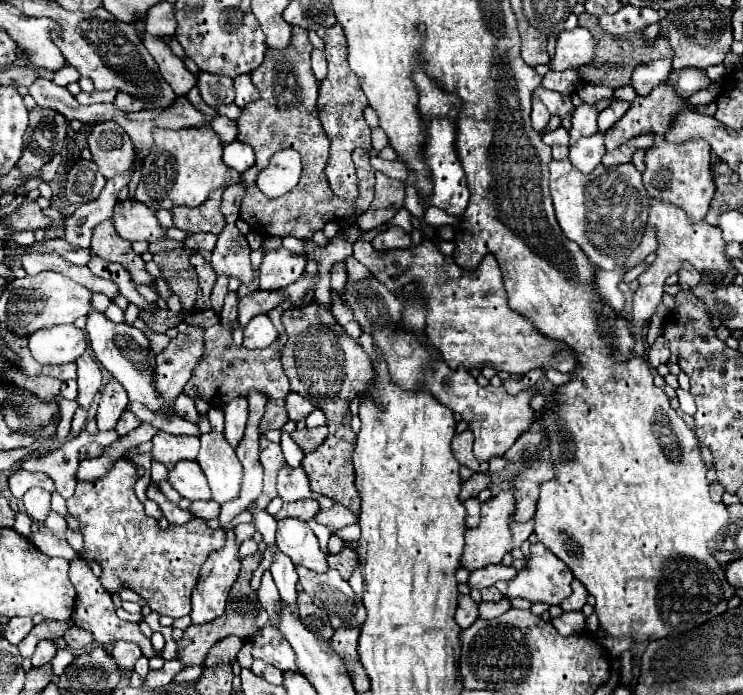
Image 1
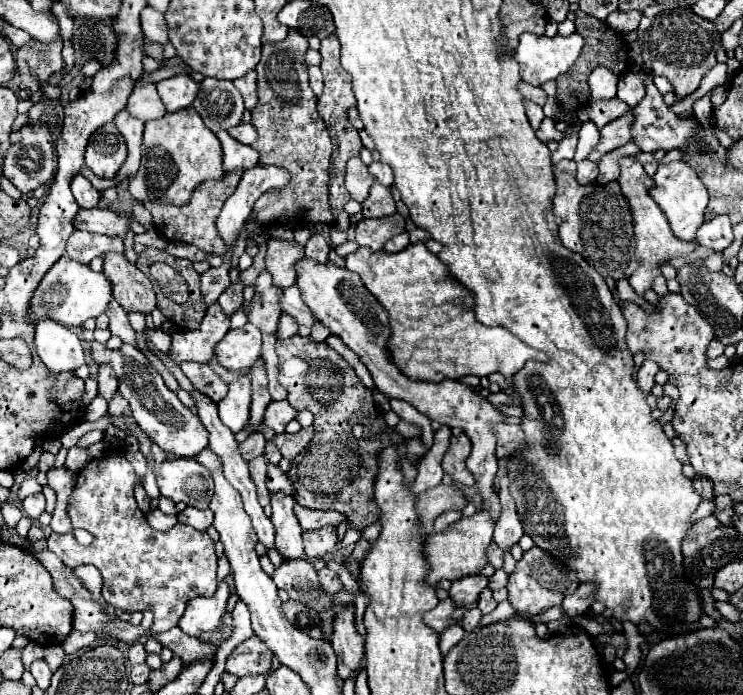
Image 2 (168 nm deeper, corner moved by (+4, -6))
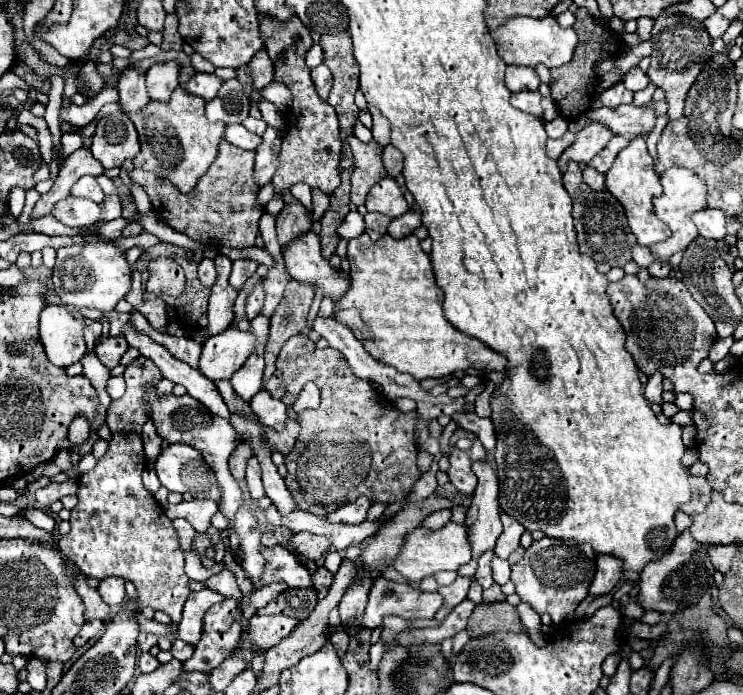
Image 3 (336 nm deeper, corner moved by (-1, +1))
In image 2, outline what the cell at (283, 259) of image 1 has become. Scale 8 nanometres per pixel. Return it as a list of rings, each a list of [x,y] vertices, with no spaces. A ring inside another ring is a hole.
[[[269,239],[267,245],[267,257],[265,257],[265,269],[273,277],[273,285],[287,289],[295,285],[297,281],[297,271],[295,265],[305,257],[303,245],[291,241],[281,241],[281,239]]]

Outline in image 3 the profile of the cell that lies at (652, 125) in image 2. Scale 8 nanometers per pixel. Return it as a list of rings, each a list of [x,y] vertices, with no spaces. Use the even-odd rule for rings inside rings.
[[[622,104],[618,108],[596,108],[586,114],[588,122],[598,122],[610,132],[634,140],[634,136],[648,136],[654,128],[654,108],[652,106],[634,106]]]

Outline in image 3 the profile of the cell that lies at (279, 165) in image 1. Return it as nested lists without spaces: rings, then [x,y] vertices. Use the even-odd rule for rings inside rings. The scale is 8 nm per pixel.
[[[266,128],[262,134],[262,144],[256,148],[256,166],[254,166],[254,178],[260,186],[268,184],[278,168],[278,152],[280,152],[280,134],[274,128]]]

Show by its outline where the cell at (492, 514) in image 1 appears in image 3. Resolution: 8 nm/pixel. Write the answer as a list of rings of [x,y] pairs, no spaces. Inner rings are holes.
[[[448,522],[440,532],[430,532],[426,528],[414,528],[412,534],[406,534],[402,552],[394,558],[392,566],[408,580],[420,582],[424,576],[432,576],[440,570],[458,570],[458,566],[470,562],[472,552],[466,538],[466,526]]]

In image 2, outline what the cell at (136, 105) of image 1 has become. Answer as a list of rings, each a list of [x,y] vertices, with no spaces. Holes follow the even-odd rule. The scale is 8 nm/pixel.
[[[145,85],[145,87],[135,87],[127,107],[125,107],[135,119],[141,121],[151,121],[151,119],[161,119],[165,115],[165,105],[161,103],[161,97],[157,95],[155,85]]]

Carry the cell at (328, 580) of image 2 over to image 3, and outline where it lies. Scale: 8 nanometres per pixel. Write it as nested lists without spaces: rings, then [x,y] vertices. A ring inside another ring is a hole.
[[[318,568],[316,572],[314,572],[314,576],[312,576],[312,586],[314,586],[314,590],[316,590],[316,594],[318,594],[318,600],[322,600],[326,594],[328,594],[328,588],[330,588],[330,584],[332,584],[332,574],[326,570],[326,568]]]

